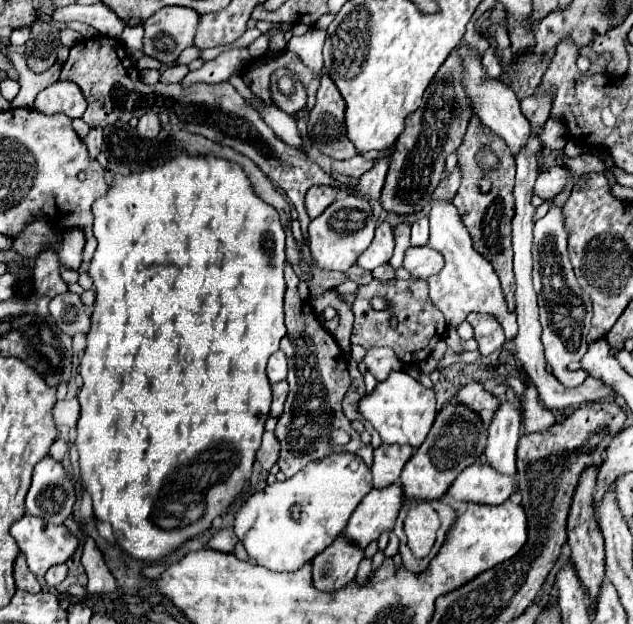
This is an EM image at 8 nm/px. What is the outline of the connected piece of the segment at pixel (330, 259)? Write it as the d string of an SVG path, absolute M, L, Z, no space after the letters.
M349 195L345 199L337 199L317 219L311 221L309 249L317 267L347 271L357 261L357 257L371 245L373 233L375 233L375 219L373 219L371 205L367 201L361 201L355 195Z

